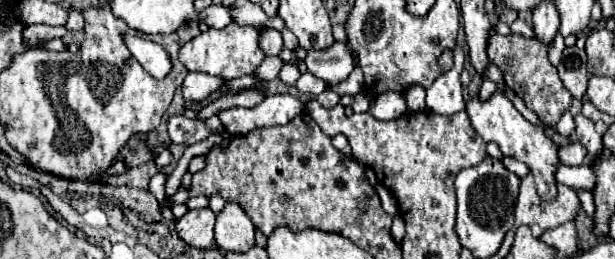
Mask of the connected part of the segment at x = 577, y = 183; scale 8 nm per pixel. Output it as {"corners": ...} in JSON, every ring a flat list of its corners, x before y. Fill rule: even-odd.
{"corners":[[560,165,560,167,556,167,556,181,564,183,568,187,574,187,574,189,592,189,594,173,588,165,580,165,580,167]]}

